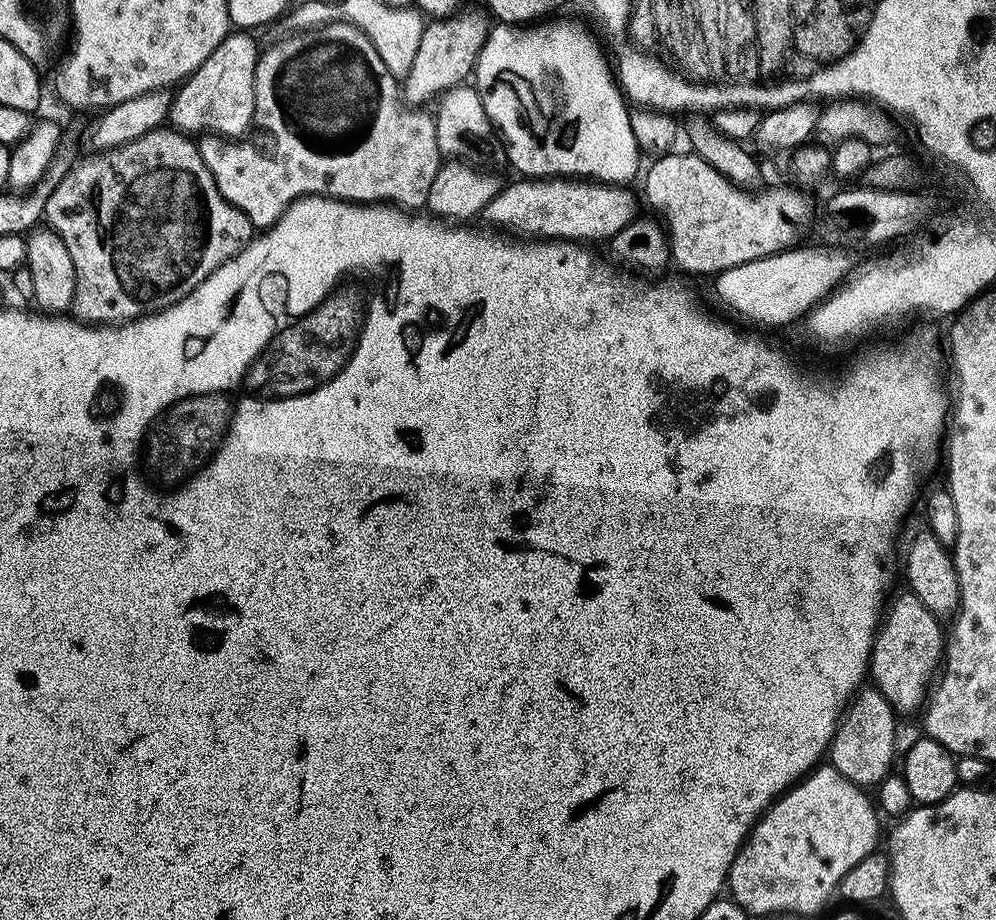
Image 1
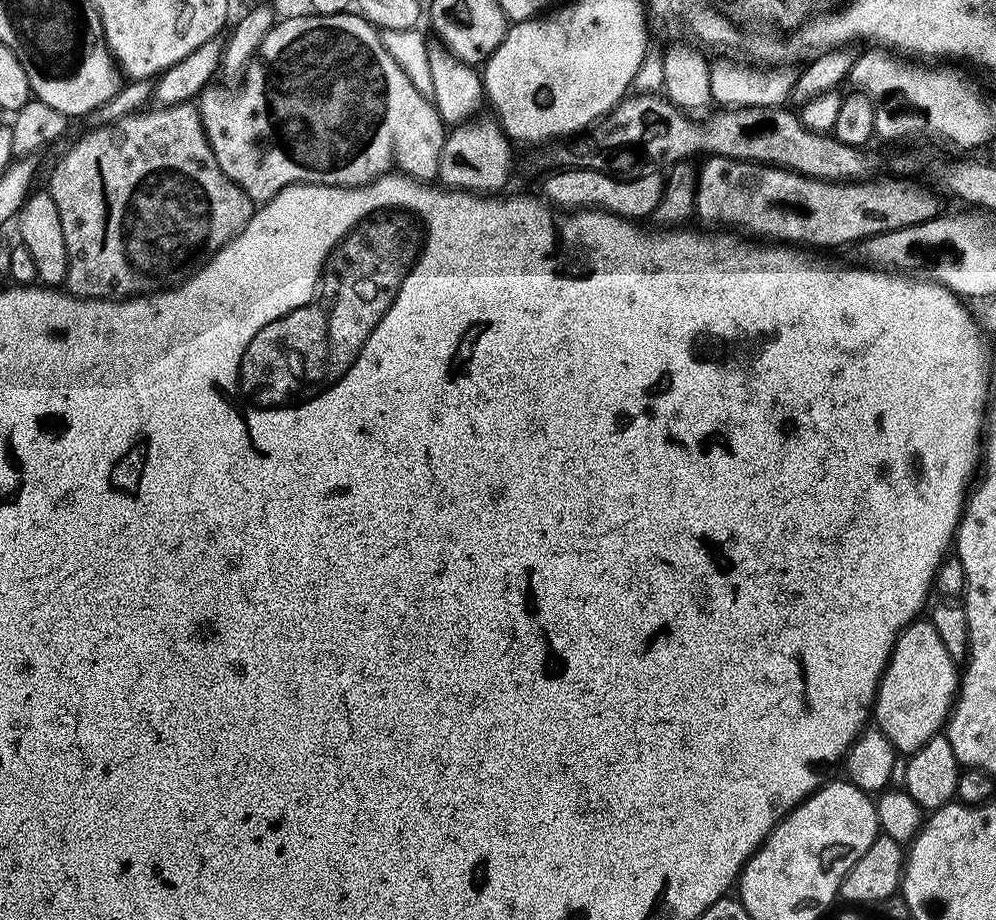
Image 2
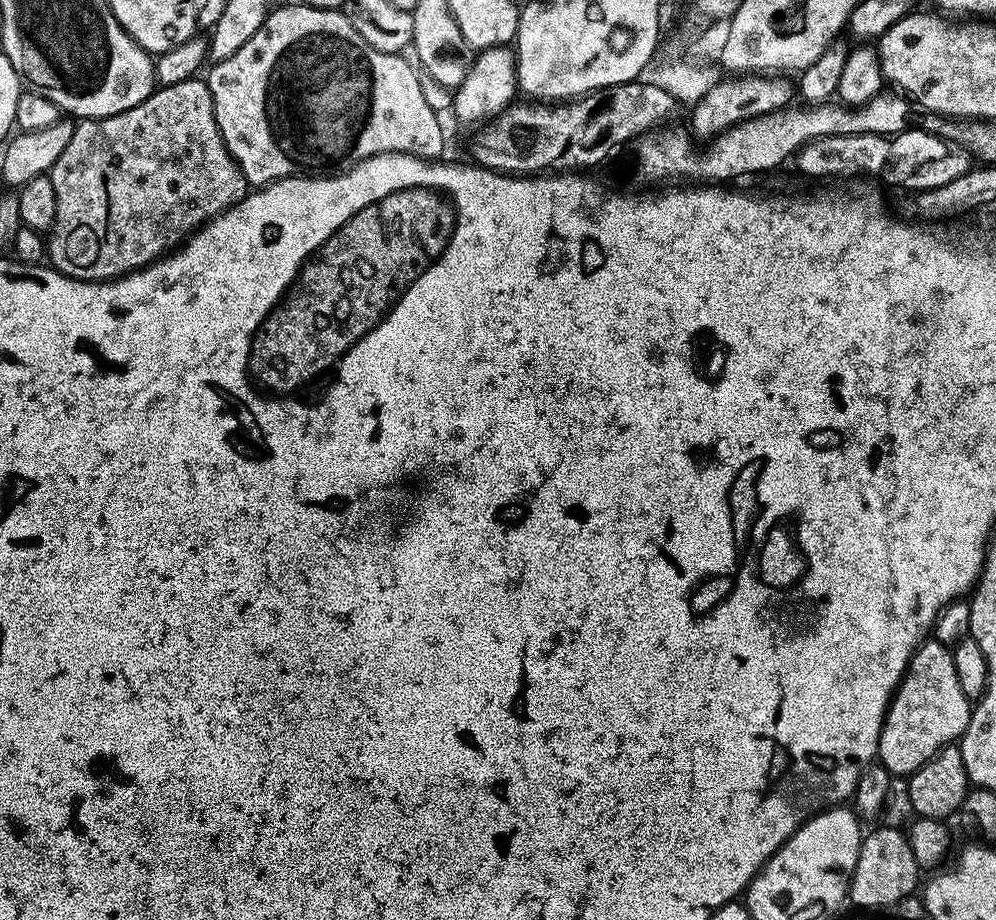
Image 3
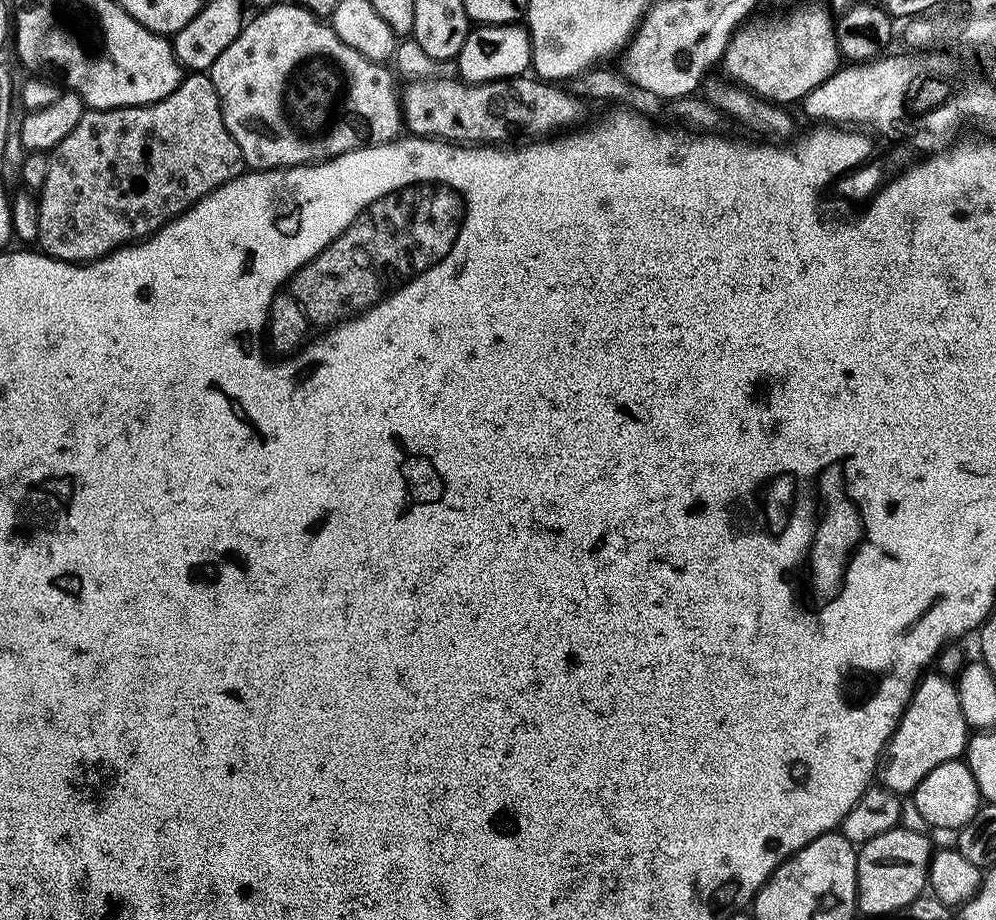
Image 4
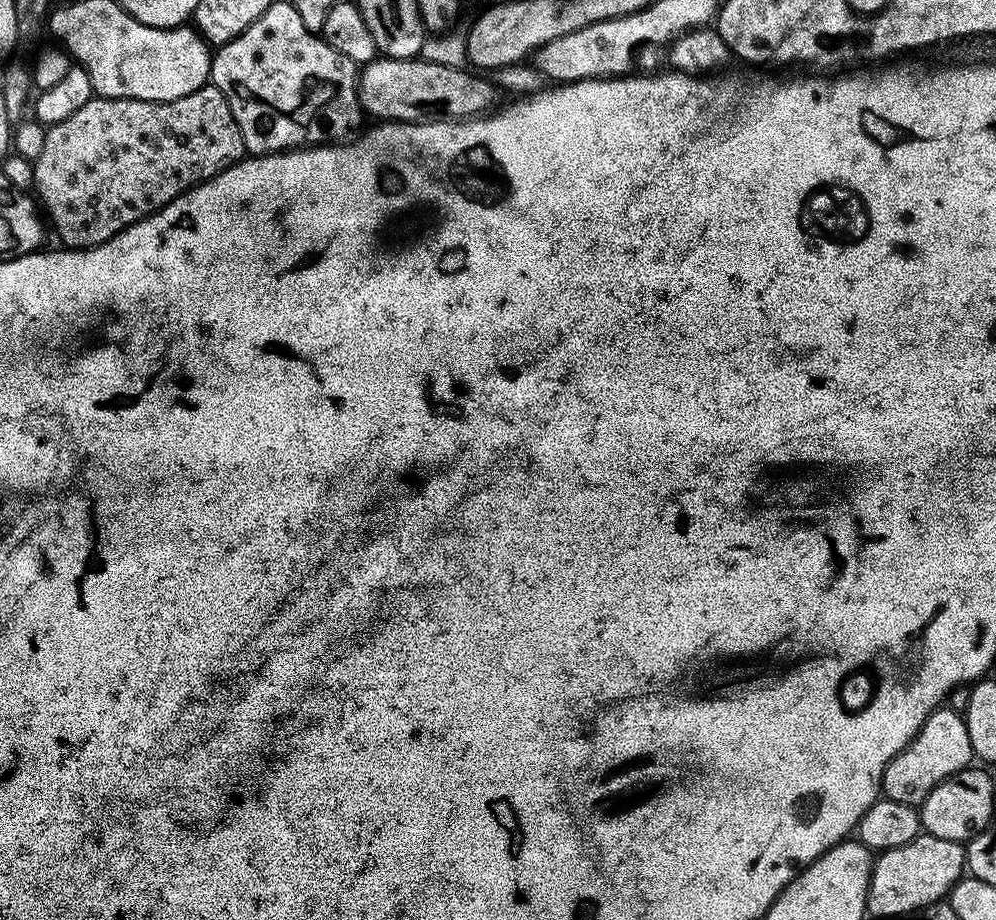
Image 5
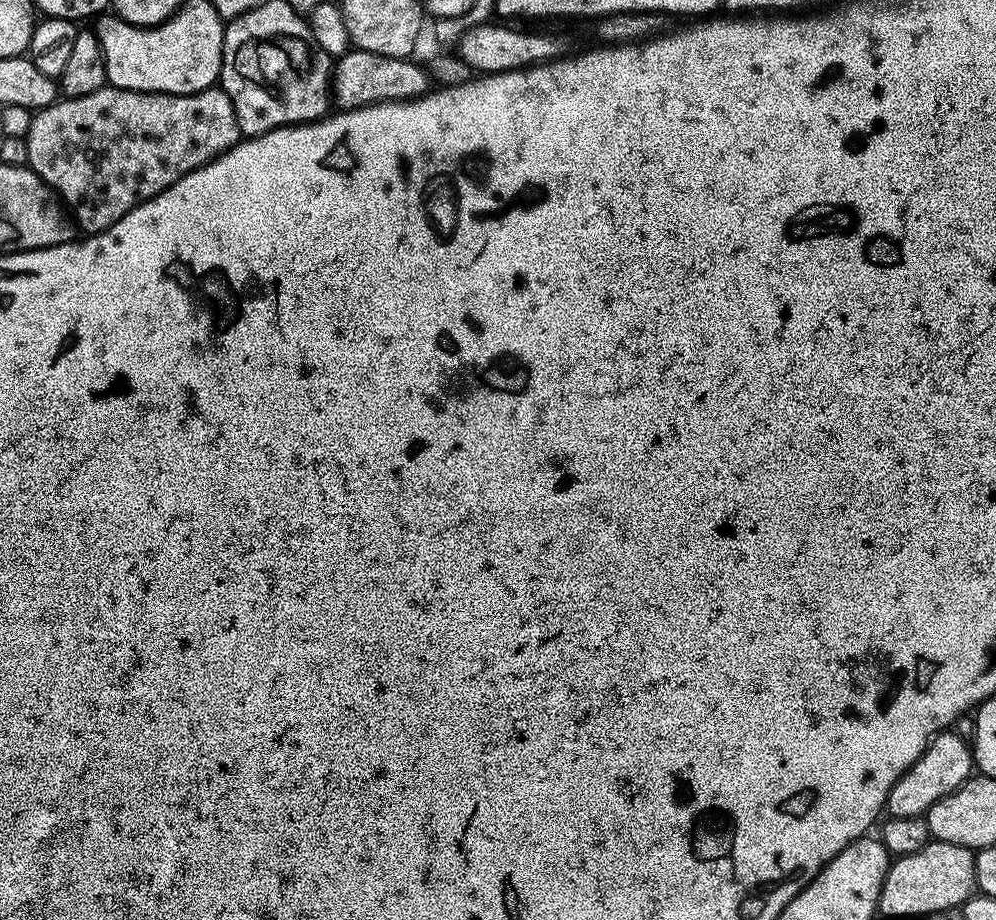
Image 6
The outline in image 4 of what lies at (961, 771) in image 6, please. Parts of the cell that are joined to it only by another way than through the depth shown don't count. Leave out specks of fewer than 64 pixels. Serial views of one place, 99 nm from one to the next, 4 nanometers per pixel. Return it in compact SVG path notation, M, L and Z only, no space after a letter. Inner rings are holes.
M927 675L920 682L916 694L902 722L896 728L892 740L882 757L882 767L878 776L889 788L893 797L908 798L938 770L938 766L946 766L946 762L961 759L968 751L970 729L966 722L966 714L962 714L960 690L944 676Z

